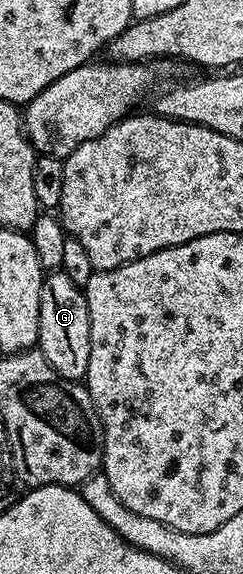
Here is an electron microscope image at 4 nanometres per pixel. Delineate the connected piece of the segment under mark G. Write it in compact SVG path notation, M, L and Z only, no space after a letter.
M60 269L51 270L42 281L42 288L40 289L40 325L38 326L36 347L37 350L42 352L42 355L48 361L48 365L52 365L52 369L56 369L56 373L60 373L62 379L85 380L88 357L90 356L88 301L86 300L85 290L78 287L76 281L72 281L72 277L68 277L68 273L64 273Z

